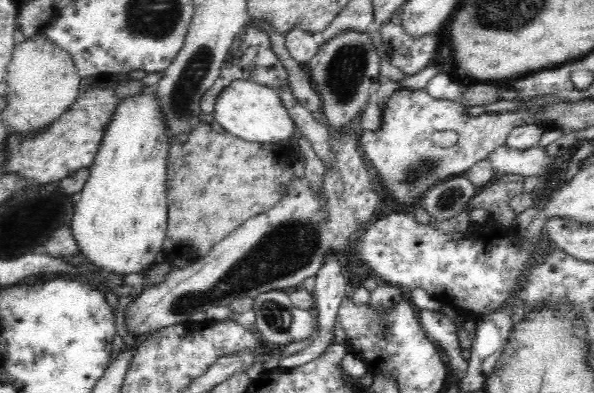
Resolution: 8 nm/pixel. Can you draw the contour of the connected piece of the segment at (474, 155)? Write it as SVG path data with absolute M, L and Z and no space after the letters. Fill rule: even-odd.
M397 89L391 97L388 99L386 103L386 108L382 112L382 124L380 125L380 129L378 131L366 131L361 130L360 134L362 134L362 151L365 151L365 158L370 160L370 166L374 167L374 170L378 172L378 178L381 179L382 189L385 189L390 197L399 202L399 205L416 205L416 203L420 203L422 201L422 193L425 193L427 189L430 189L432 186L438 185L438 183L443 182L444 180L463 175L465 171L468 171L470 167L472 167L475 163L482 161L483 159L487 159L487 157L496 149L500 147L500 145L504 144L507 140L508 134L515 128L521 125L532 125L534 123L536 126L540 126L544 131L548 131L548 129L554 129L554 122L552 121L540 121L540 117L542 115L536 115L536 111L538 111L538 107L520 107L520 109L516 109L516 111L502 111L502 113L488 113L484 112L482 115L478 115L478 117L470 117L467 113L467 109L464 106L458 105L457 101L451 101L450 99L439 100L432 97L425 89L422 90L408 90L408 89ZM446 130L454 130L456 134L458 134L458 141L456 144L452 145L452 147L440 147L438 145L434 145L432 141L432 134L437 131L446 131Z

